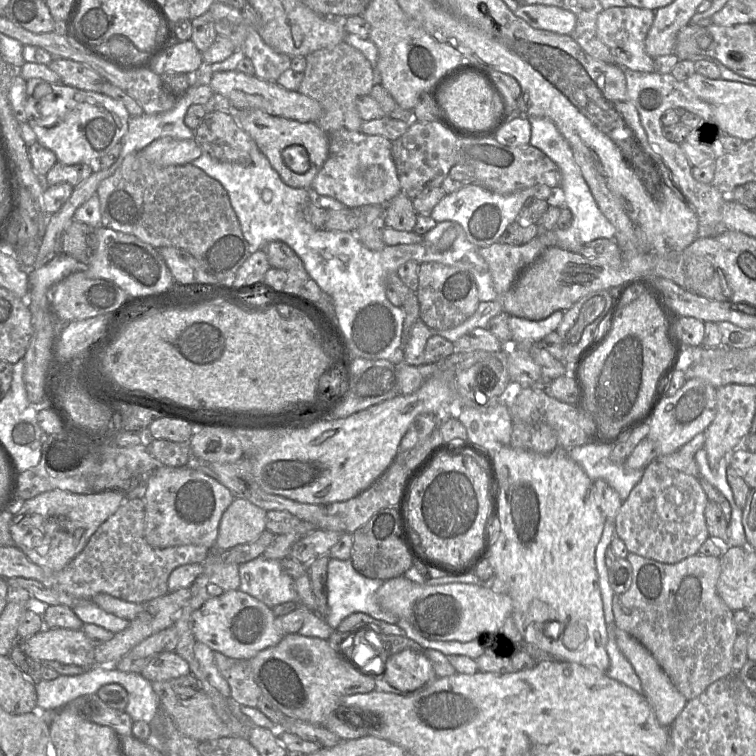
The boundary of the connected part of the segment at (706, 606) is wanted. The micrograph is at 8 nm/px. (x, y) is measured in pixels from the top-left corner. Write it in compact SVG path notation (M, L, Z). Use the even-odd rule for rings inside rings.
M629 552L626 559L632 566L633 579L628 591L614 595L613 613L616 627L638 640L653 655L688 701L700 696L713 682L735 674L733 650L739 632L734 612L717 593L721 557L696 554L675 564L665 564Z

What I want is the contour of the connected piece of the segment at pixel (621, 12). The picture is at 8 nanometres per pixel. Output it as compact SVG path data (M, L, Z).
M634 6L604 9L597 19L597 36L608 47L616 65L633 71L654 72L654 59L645 50L645 40L652 26L655 11Z

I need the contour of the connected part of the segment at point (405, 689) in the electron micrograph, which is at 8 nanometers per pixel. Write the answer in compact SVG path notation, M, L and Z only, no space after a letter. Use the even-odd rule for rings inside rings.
M411 649L388 655L384 661L383 676L394 688L403 693L411 693L435 676L430 660L424 655Z

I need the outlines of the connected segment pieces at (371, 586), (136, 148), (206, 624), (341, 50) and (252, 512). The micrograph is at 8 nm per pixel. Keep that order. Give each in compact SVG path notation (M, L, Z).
M330 558L327 571L328 589L328 613L326 623L337 630L339 624L349 615L361 612L366 613L376 620L389 624L397 624L399 618L384 610L376 599L378 589L384 584L384 580L370 579L360 574L354 567L350 559L339 560Z
M184 94L178 98L175 106L169 111L131 116L127 132L120 140L122 150L115 161L116 169L127 155L140 152L157 139L163 137L171 137L176 140L194 139L195 130L185 124L185 115L191 104Z
M238 589L211 598L192 613L191 620L196 641L234 659L249 660L285 637L272 608Z
M345 41L316 50L306 57L307 65L298 92L320 103L323 108L317 124L326 132L347 129L359 132L363 120L359 116L356 102L364 95L370 95L374 86L373 69L368 59L355 47Z
M235 498L223 513L216 539L219 550L252 542L266 530L267 512L243 498Z

